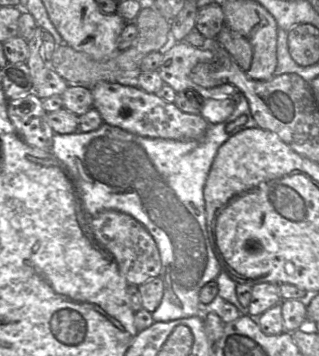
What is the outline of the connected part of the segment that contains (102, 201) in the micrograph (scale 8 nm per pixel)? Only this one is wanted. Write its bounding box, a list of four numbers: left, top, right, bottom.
[52,96,257,322]

